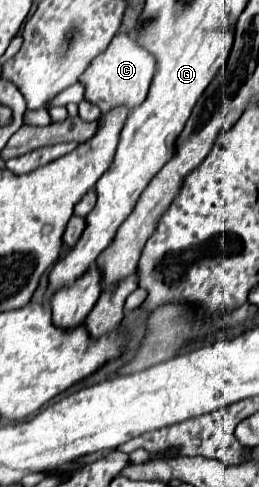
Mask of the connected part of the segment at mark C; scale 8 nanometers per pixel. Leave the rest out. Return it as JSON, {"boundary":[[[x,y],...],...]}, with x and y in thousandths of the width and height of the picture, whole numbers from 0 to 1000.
{"boundary":[[[471,68],[440,76],[440,84],[417,92],[402,109],[363,117],[332,150],[317,150],[309,166],[332,179],[332,207],[386,220],[394,232],[417,232],[448,220],[494,224],[533,220],[571,195],[595,150],[602,150],[602,121],[571,105],[541,101],[486,68]]]}

